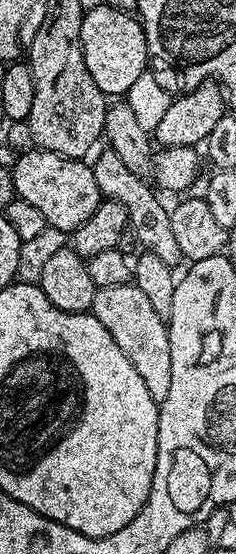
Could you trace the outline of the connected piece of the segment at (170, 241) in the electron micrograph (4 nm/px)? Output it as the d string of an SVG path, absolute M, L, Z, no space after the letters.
M108 149L102 151L102 155L97 160L92 160L91 163L95 181L99 185L102 196L105 199L114 199L119 205L123 205L123 209L127 209L131 235L142 243L140 246L144 250L155 253L155 257L160 257L169 267L176 268L177 262L182 262L183 256L173 230L171 230L170 208L161 204L160 197L162 198L162 196L146 180L131 173L131 169L127 169L127 165L120 159L119 153Z

